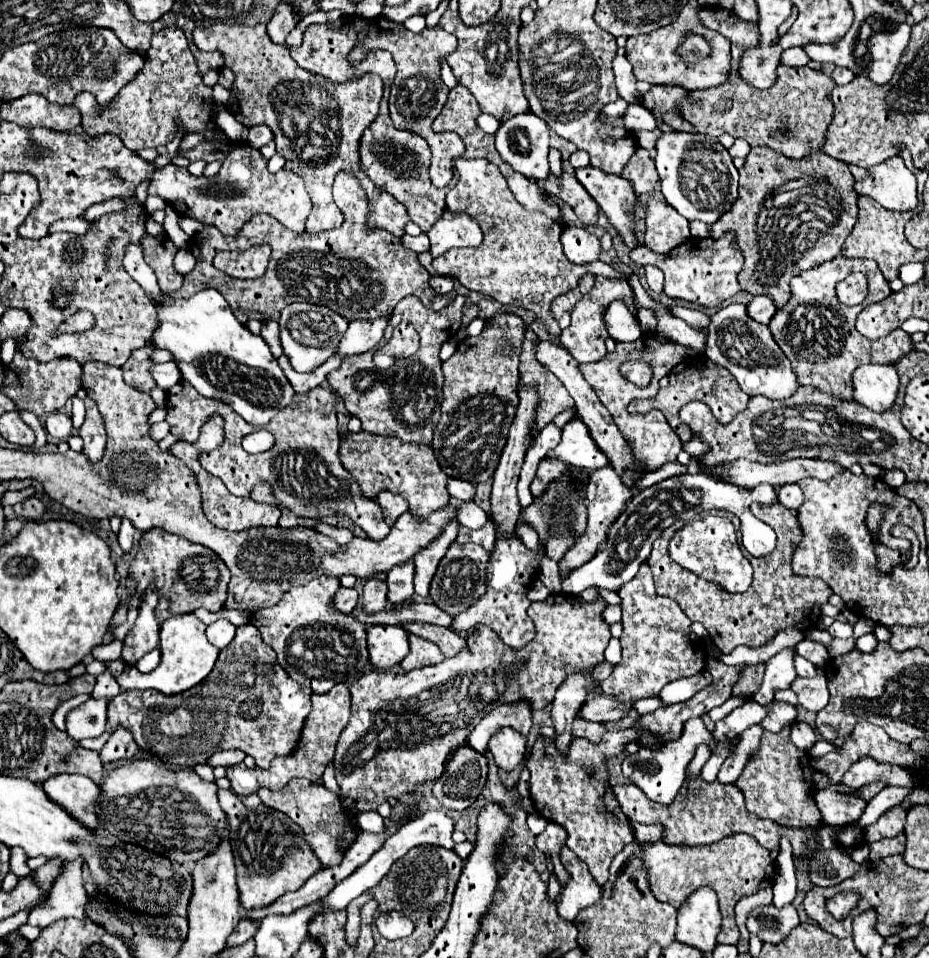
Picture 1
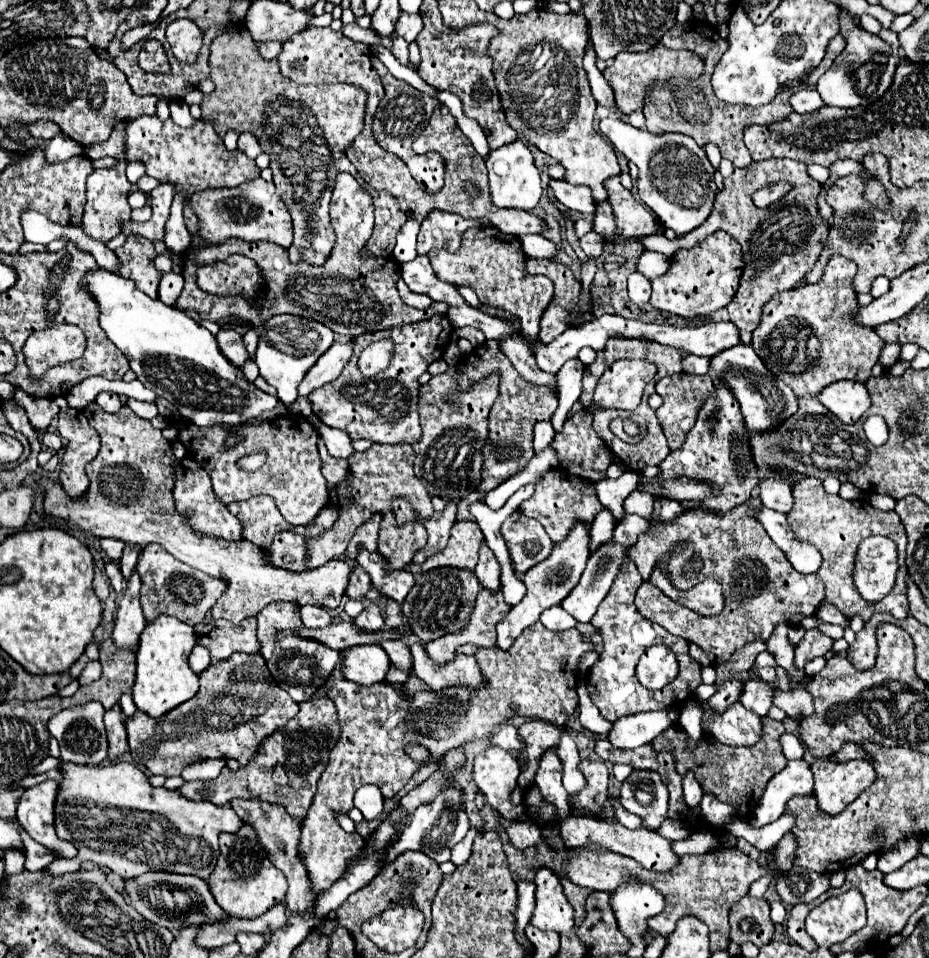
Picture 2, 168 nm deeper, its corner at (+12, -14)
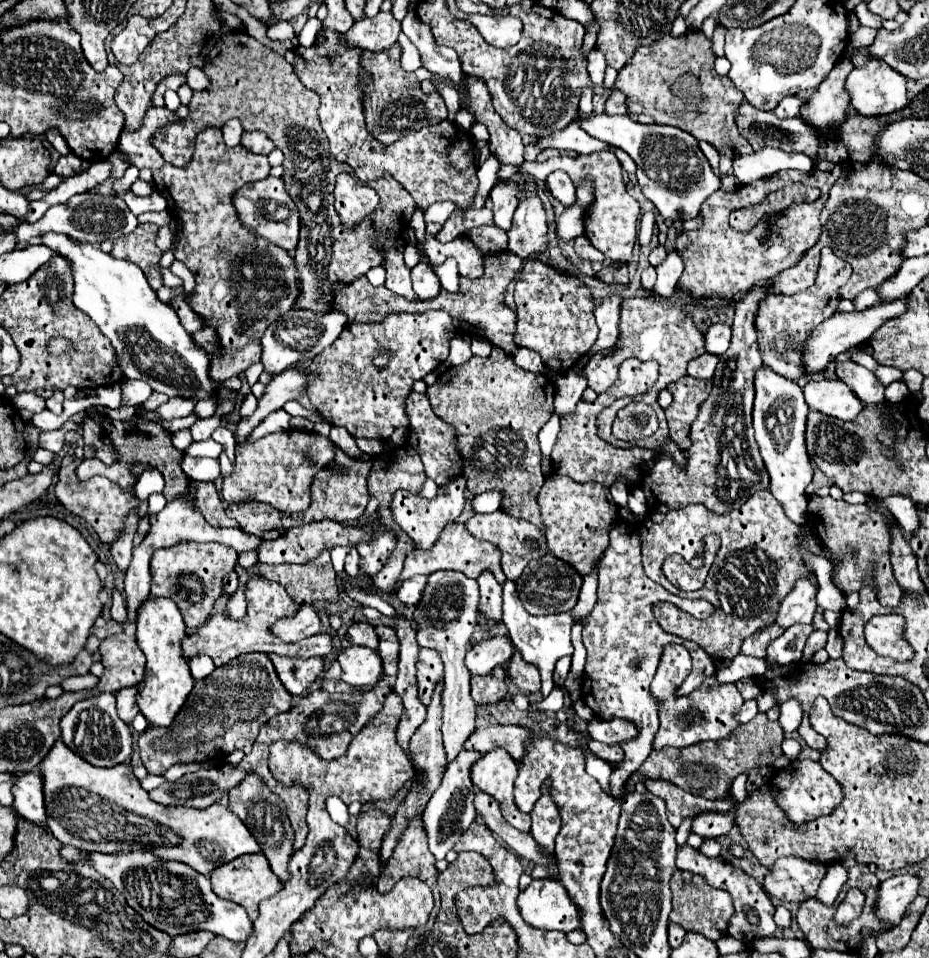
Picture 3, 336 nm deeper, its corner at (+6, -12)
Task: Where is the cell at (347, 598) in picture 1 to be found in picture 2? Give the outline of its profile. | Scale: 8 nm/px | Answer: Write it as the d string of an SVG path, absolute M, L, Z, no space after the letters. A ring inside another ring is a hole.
M301 606L301 622L307 628L325 628L333 622L329 610L321 606Z

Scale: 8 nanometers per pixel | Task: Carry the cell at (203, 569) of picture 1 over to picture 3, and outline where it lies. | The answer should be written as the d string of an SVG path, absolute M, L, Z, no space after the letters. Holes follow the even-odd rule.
M181 542L179 546L159 548L151 558L151 596L171 598L179 606L187 628L199 628L211 616L213 604L223 594L223 580L233 570L237 556L233 548L215 542Z

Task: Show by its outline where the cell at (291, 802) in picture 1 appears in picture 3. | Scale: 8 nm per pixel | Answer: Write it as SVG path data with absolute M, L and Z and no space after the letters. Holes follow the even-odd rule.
M251 774L229 792L229 808L233 810L233 814L239 816L239 820L243 820L243 824L255 836L257 844L261 846L261 852L265 854L265 858L271 864L271 870L279 876L281 882L287 882L287 878L291 878L287 864L289 864L289 856L293 854L295 834L293 834L289 818L287 818L283 800L277 794L269 792L269 788L263 784L263 780L259 776Z

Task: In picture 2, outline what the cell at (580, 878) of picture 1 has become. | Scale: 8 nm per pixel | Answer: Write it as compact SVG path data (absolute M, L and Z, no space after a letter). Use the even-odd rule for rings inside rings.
M539 868L535 874L535 910L531 924L539 930L565 932L573 928L573 906L565 900L561 882L547 868Z

